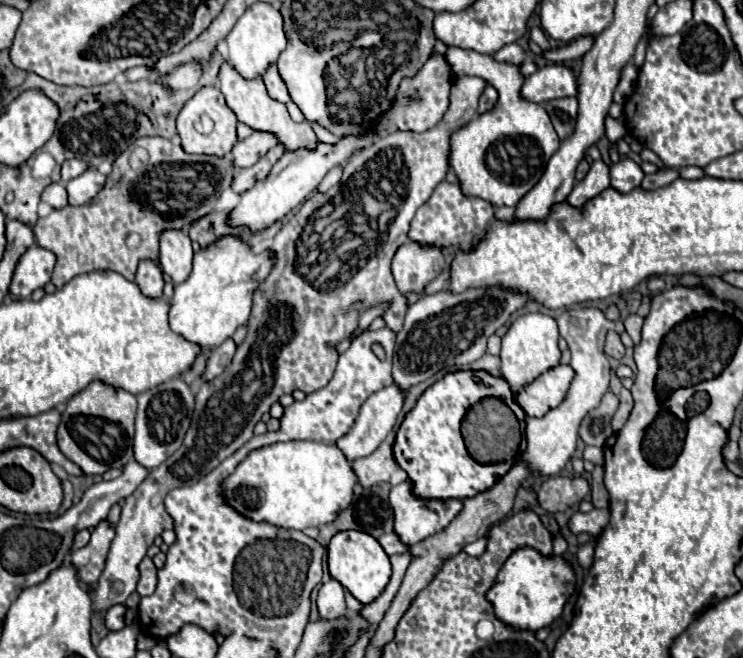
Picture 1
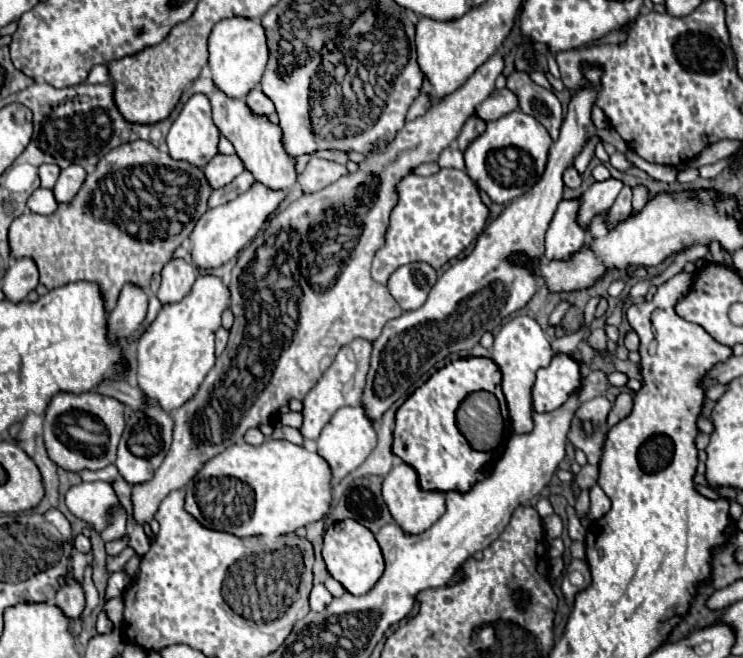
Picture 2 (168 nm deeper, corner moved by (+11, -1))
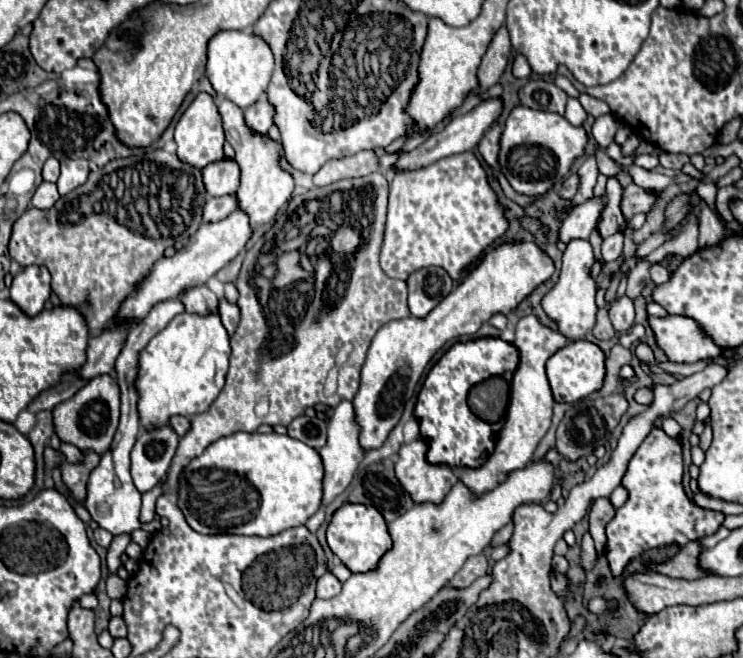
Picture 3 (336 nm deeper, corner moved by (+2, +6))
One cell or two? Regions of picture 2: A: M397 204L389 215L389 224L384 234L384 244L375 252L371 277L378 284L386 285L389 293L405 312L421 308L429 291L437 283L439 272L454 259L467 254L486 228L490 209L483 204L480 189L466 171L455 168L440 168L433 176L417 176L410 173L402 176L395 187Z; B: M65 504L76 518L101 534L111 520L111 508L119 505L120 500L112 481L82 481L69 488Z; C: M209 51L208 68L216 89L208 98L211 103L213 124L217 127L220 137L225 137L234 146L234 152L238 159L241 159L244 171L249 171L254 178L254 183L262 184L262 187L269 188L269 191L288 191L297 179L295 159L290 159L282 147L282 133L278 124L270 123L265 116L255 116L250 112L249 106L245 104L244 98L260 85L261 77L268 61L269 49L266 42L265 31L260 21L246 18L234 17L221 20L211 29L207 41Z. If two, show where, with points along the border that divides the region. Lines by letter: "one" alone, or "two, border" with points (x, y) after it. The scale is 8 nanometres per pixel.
A: two, border (438, 272), (424, 262), (407, 263), (401, 265), (388, 278), (386, 284)
B: one
C: two, border (216, 89), (222, 91), (230, 98), (243, 99)

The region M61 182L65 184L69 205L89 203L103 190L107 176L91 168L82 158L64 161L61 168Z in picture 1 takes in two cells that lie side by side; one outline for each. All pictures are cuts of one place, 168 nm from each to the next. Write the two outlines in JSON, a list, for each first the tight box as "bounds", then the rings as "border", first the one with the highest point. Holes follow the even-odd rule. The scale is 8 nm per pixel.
[{"bounds":[61,158,91,184],"border":[[[73,158],[68,161],[64,161],[61,169],[61,182],[65,184],[70,181],[70,179],[75,179],[76,177],[84,174],[84,171],[91,169],[91,166],[85,159]]]},{"bounds":[65,168,107,206],"border":[[[95,168],[84,171],[84,174],[65,183],[69,205],[79,206],[89,203],[100,194],[107,181],[107,176]]]}]

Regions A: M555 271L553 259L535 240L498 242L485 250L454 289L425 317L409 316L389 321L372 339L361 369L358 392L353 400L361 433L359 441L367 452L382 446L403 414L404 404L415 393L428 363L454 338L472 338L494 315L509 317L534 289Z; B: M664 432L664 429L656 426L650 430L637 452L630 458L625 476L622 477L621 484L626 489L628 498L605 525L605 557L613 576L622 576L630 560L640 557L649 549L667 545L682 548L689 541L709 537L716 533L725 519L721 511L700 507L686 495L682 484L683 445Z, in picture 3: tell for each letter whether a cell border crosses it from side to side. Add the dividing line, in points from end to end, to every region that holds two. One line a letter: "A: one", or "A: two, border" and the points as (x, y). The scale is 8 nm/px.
A: one
B: one

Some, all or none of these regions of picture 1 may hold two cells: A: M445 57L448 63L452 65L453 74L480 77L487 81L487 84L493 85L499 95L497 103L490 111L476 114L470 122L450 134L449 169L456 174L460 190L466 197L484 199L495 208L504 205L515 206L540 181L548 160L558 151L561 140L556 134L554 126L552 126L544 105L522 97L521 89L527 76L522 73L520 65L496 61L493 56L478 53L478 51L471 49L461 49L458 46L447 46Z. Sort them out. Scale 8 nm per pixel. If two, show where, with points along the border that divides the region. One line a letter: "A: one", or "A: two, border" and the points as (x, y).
A: one

